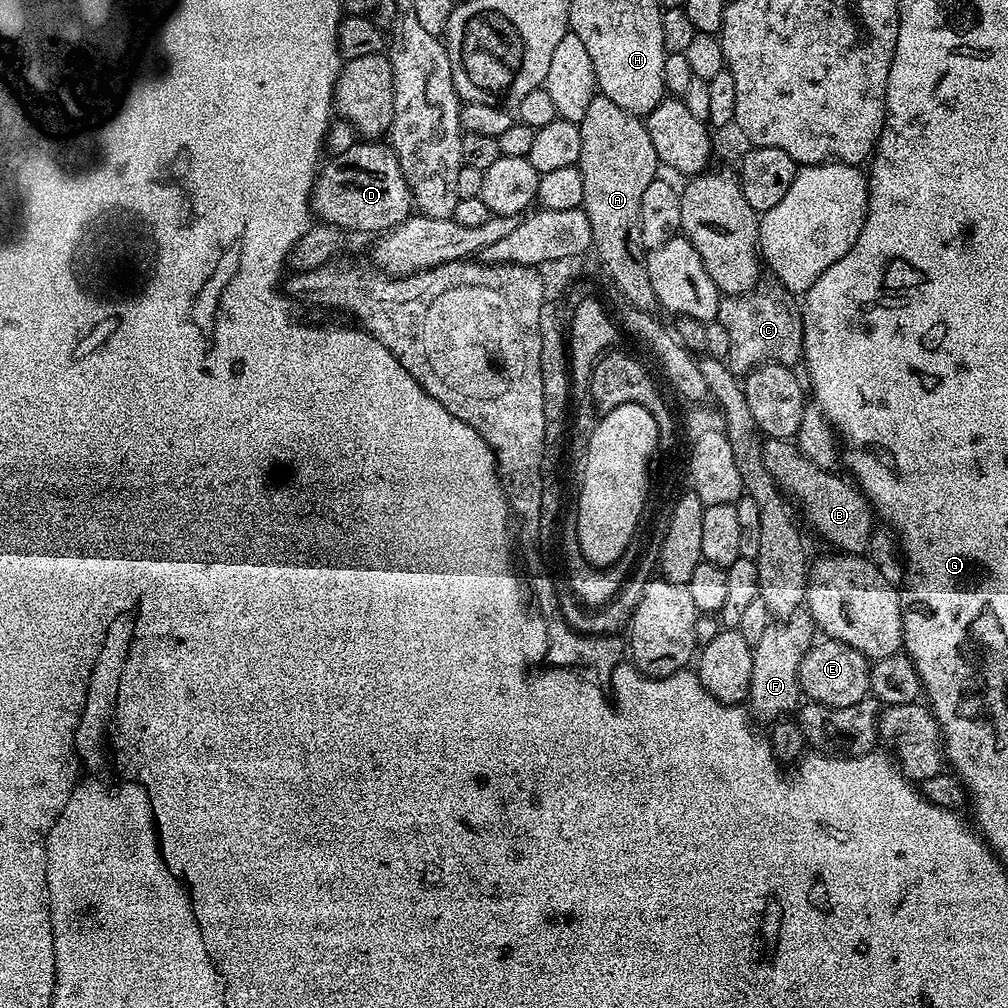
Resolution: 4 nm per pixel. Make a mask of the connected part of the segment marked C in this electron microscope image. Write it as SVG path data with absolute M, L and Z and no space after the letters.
M761 282L741 296L724 296L716 320L726 326L726 335L730 337L730 354L727 365L737 374L747 374L760 364L769 362L796 366L801 363L804 355L804 314L797 297L778 282Z

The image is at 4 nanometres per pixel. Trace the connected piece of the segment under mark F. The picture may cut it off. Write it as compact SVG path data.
M804 610L766 626L762 638L752 649L752 673L746 701L751 715L757 721L775 722L801 703L800 663L811 650L817 632L812 617Z

